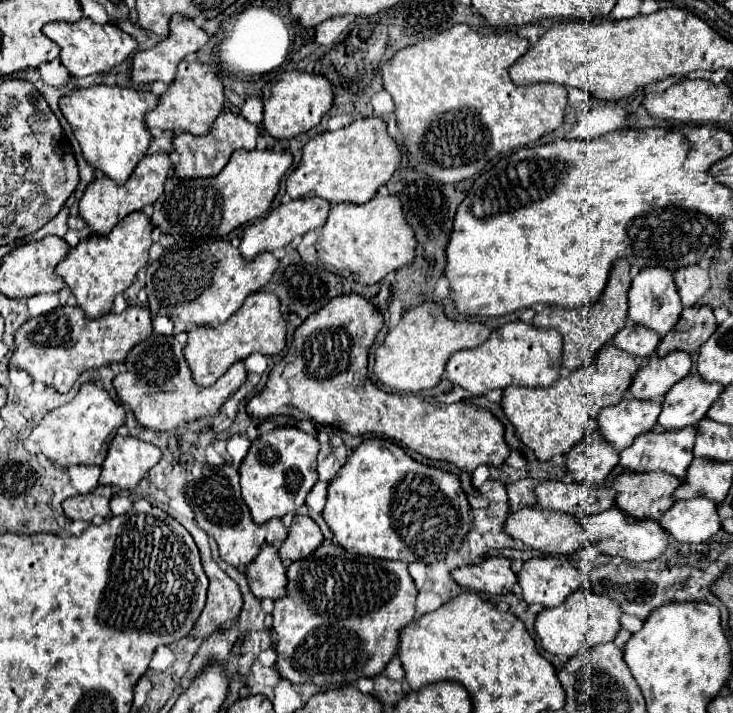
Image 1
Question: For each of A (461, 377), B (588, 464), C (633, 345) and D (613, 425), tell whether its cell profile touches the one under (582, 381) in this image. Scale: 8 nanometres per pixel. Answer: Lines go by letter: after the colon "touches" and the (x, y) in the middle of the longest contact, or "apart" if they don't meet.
A: touches (532, 387)
B: touches (575, 444)
C: touches (625, 351)
D: touches (606, 406)

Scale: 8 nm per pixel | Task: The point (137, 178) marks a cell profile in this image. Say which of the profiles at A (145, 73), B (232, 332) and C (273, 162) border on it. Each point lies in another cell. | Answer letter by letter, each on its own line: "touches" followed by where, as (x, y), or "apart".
A: apart
B: apart
C: touches (162, 192)

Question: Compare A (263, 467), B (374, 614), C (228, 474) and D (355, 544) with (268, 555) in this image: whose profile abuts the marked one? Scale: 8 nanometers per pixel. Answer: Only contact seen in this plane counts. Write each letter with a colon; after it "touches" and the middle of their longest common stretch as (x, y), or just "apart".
A: apart
B: touches (285, 583)
C: touches (259, 550)
D: apart

